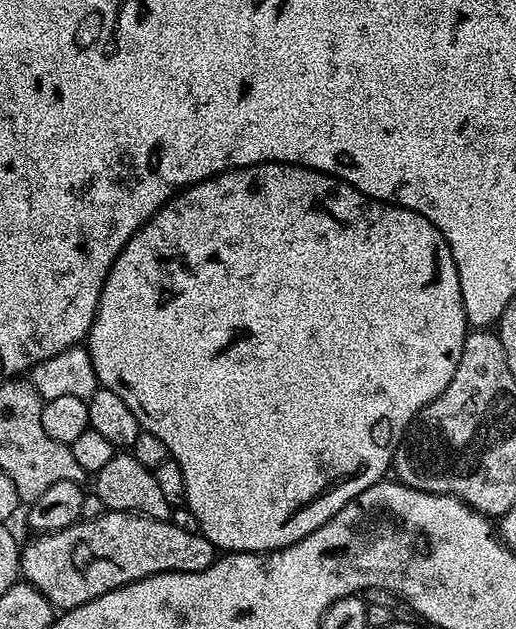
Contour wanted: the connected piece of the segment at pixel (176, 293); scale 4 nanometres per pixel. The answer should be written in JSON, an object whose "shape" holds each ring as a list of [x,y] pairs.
{"shape":[[[261,162],[255,166],[236,166],[233,170],[225,170],[222,174],[205,178],[195,186],[178,191],[131,236],[120,256],[116,256],[104,280],[94,323],[88,335],[88,353],[90,365],[96,368],[99,383],[105,389],[116,392],[116,396],[120,396],[120,400],[124,400],[124,404],[132,408],[132,416],[136,416],[139,427],[152,432],[152,436],[160,436],[160,440],[164,440],[166,445],[167,455],[173,458],[176,464],[180,464],[180,472],[184,472],[186,485],[186,506],[196,514],[201,534],[222,552],[265,554],[268,550],[279,550],[304,540],[304,536],[316,532],[316,528],[320,528],[332,516],[336,516],[336,512],[344,508],[344,504],[348,504],[353,498],[360,496],[360,492],[387,477],[388,471],[394,465],[396,448],[402,443],[402,437],[406,435],[406,430],[415,416],[425,406],[432,404],[432,400],[436,400],[436,396],[440,396],[440,392],[448,388],[452,376],[456,376],[456,364],[460,364],[460,352],[464,352],[467,333],[468,323],[460,292],[460,276],[456,272],[456,260],[452,260],[452,252],[442,233],[426,217],[403,206],[395,206],[393,202],[369,198],[354,186],[341,182],[339,178],[333,178],[332,175],[319,170],[310,170],[307,166],[296,166],[292,162]]]}

